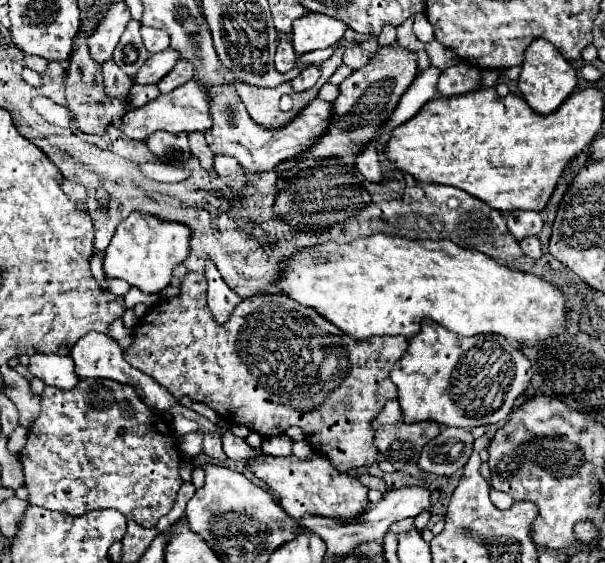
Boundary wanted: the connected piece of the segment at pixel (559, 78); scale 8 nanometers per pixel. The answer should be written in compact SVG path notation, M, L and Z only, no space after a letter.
M535 39L527 45L523 53L523 65L521 65L521 75L517 79L519 91L525 97L525 101L533 107L533 111L547 115L555 111L577 87L577 73L573 65L563 59L563 55L545 39Z

